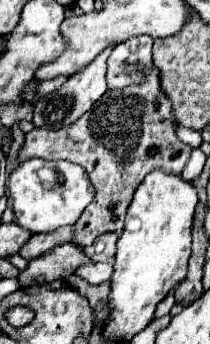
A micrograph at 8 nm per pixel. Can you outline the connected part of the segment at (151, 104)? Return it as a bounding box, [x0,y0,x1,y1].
[20,69,192,247]

